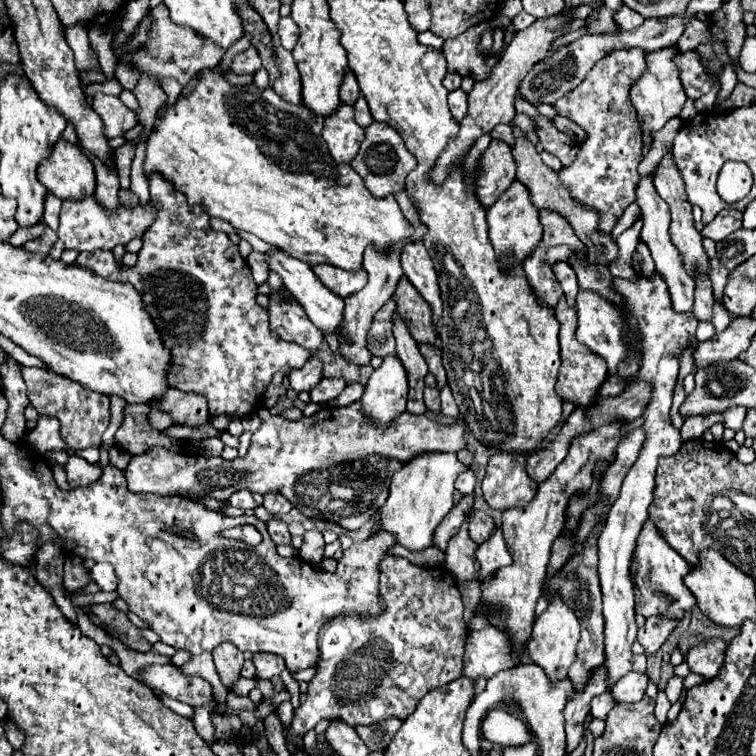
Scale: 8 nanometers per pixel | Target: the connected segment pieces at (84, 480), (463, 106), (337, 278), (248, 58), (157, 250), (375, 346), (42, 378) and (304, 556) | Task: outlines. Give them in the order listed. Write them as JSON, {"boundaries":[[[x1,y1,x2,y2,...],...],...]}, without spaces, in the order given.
{"boundaries":[[[71,456,65,464,65,472,67,472,67,482,71,488,79,488,79,486,89,486,91,482,97,482,101,476,101,468,97,464,89,464,83,458]],[[461,88,449,94,449,110,455,120,463,120,465,112,467,112,467,94]],[[319,264,319,266,311,266,311,270,315,272,315,276,319,280,323,280,323,284,333,294,337,294,341,298,359,292,359,288,363,288,367,284,367,272,363,268,359,268,355,272,343,272,341,268,331,268,329,264]],[[249,47,245,52,239,52,231,66,227,68,227,72,233,72,233,74,253,74,261,68,261,58,255,47]],[[154,172,148,178,150,198,157,206,157,220,143,234,143,248,139,250,139,262,133,268,119,266,113,252,81,252,77,264,107,278,135,284,141,292,145,308,149,310,165,346,171,350,173,364,169,368,169,386,183,392,195,392,207,398,211,414,239,414,247,416,257,410,259,398,271,384,275,372,289,374,293,368,301,368,309,360,309,352,295,344,281,340,269,328,267,310,255,302,257,284,251,270,239,256,239,248,225,232,217,232,209,226,207,210,187,204,183,194,177,194,161,174]],[[373,322,367,332,367,350,373,356,395,354,395,338,391,322]],[[23,368,23,378,27,384,27,398,31,406,37,410,39,416,53,416,59,420,61,438,71,448,97,448,101,444,101,436,111,420,107,396,91,392,89,388,83,388,81,384,43,368]],[[309,530,303,536,303,546,299,550,299,558,309,564,319,564,323,556,323,536,319,530]]]}

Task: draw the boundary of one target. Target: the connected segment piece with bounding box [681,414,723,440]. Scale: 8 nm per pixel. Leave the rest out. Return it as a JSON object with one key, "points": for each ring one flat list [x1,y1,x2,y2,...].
{"points":[[710,414,706,418,699,418,699,416,685,418,683,428,681,428,681,436,683,436,685,440,689,440,689,438,701,438,701,434,707,432,707,430,717,422,723,423,722,415]]}

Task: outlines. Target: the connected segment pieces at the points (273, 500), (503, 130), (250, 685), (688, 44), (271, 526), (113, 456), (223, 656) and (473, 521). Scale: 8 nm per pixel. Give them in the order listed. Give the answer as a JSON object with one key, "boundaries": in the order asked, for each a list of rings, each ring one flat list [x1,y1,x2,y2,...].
{"boundaries":[[[277,492,265,494,263,506,265,506,271,514,275,514,275,516,283,516,283,514,287,514,287,512,293,508,293,506,291,506,291,502,289,502,285,496,277,494]],[[499,124,499,128,491,130,491,138,493,140,501,140,505,144,509,144,511,148,515,146,515,136,513,136,513,128,507,124]],[[239,678,239,680,235,682,235,694,239,694,239,696,247,696,249,690,253,690,255,686,257,686,257,678,251,678,251,680,247,680,247,678]],[[691,20,687,26,685,26,685,32,681,34,679,42,677,42,677,48,681,52,691,52,695,50,701,42,709,42,711,36,707,36,707,22,697,22,697,20]],[[269,520,267,530,269,530,269,536,275,544,291,544,291,534,289,534,287,524,283,520]],[[117,446,109,454,109,464,113,464,119,470,125,470,129,460,131,460,131,456,127,456,127,452,121,452,121,448,117,448]],[[221,644,213,650,213,662,217,666,217,674,227,690,233,688,233,682,239,678,243,666,243,654,233,644]],[[473,510,469,514,469,534,471,540,477,544,483,544,485,540,489,540,489,536,495,532,495,522,489,514,481,512,481,510]]]}

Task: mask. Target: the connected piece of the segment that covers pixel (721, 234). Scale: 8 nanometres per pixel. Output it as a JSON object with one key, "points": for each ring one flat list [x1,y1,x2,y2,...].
{"points":[[727,208,719,212,719,216,715,216,715,220,701,230,701,236,719,242,739,228,741,228,741,212,735,208]]}

